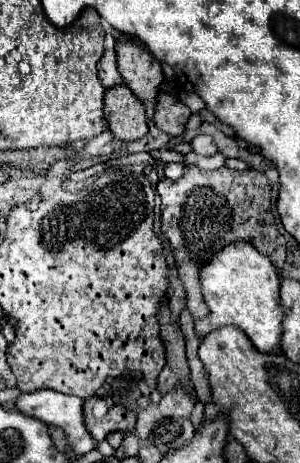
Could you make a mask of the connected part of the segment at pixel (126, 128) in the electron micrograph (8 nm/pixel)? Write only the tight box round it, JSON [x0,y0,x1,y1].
[104,84,148,142]

